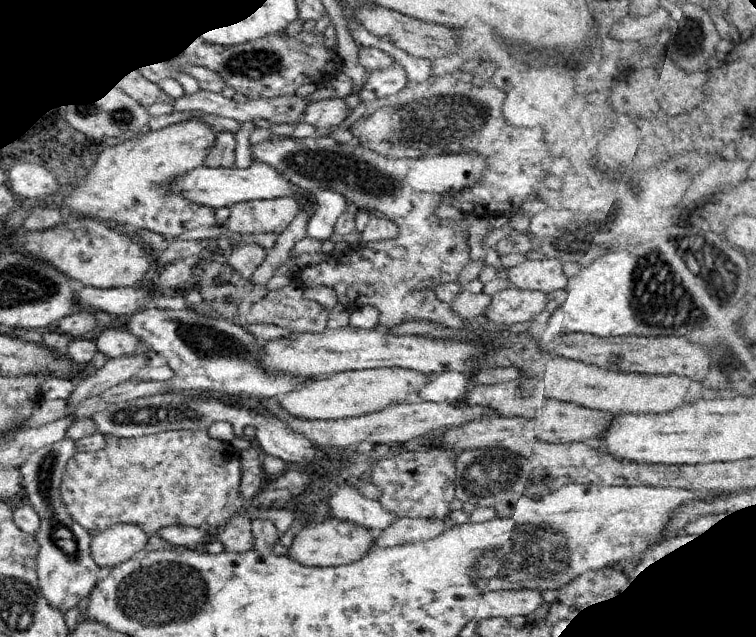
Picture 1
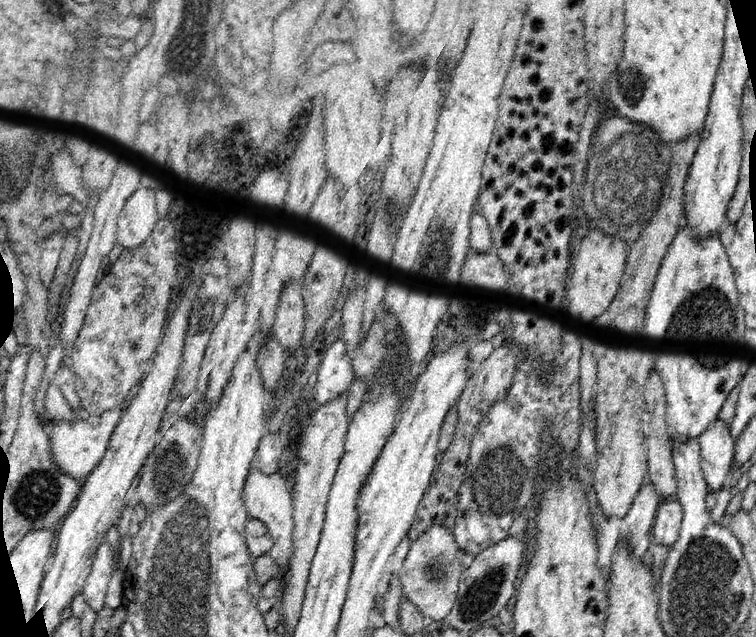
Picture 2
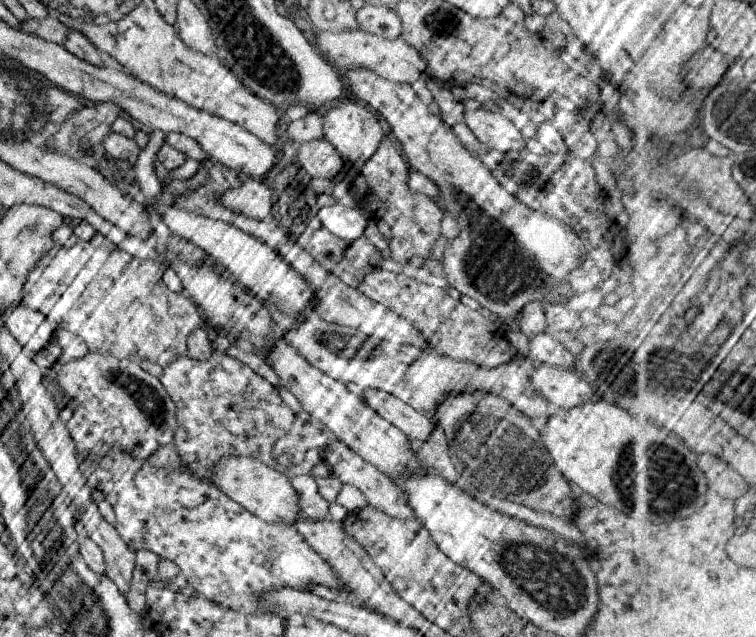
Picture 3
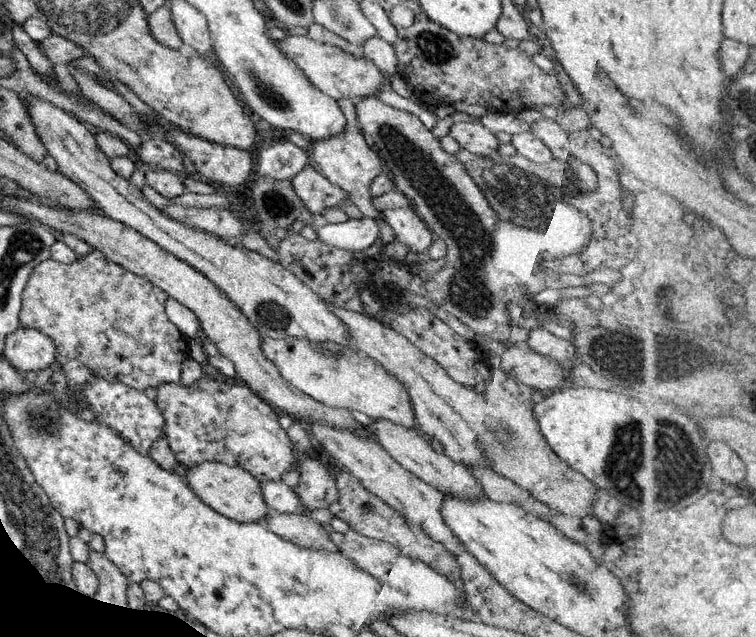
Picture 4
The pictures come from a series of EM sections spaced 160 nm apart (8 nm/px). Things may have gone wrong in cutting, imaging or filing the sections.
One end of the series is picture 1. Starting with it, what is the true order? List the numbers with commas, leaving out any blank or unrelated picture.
1, 4, 3, 2

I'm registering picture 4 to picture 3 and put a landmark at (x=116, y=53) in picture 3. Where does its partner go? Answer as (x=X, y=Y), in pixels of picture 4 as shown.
(x=109, y=69)

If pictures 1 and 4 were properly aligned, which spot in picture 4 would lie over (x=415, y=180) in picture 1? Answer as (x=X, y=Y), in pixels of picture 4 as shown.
(x=493, y=239)

